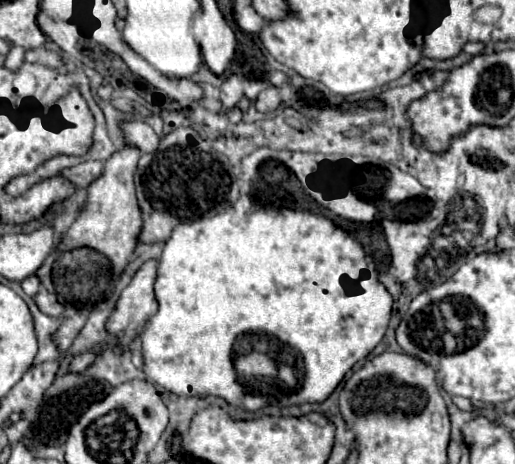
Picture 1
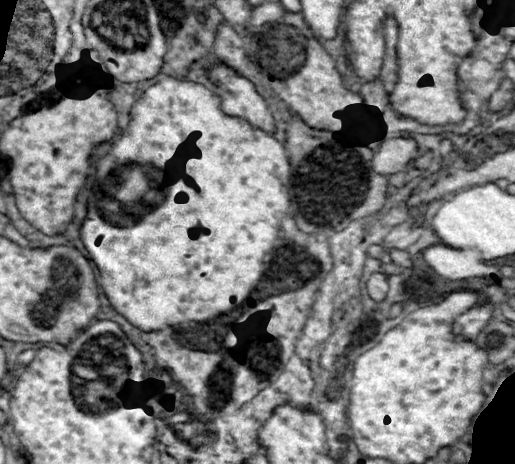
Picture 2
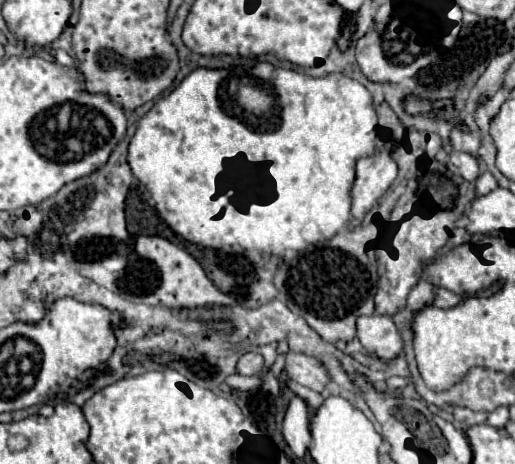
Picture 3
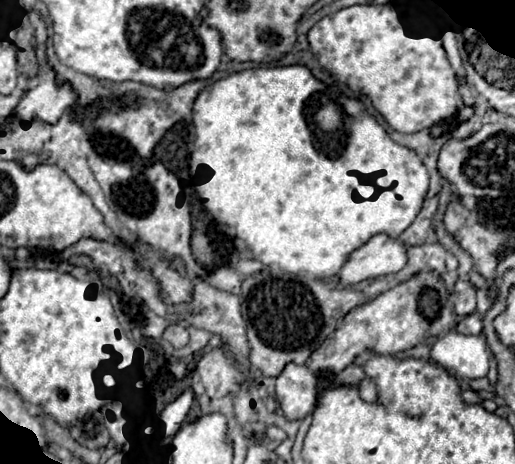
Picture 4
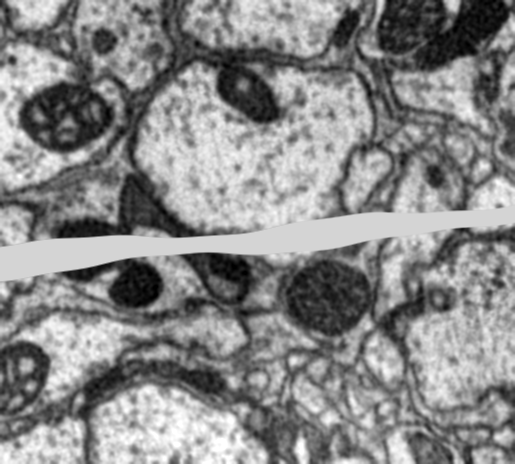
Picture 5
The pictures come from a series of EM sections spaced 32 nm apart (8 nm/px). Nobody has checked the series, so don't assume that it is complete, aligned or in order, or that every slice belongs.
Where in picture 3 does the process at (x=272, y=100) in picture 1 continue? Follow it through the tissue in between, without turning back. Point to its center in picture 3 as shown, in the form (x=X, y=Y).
(x=254, y=364)

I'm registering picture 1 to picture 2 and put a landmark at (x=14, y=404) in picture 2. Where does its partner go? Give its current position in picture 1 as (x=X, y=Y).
(x=507, y=394)

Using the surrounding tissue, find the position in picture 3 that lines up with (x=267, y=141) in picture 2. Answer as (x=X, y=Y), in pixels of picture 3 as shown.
(x=346, y=210)

